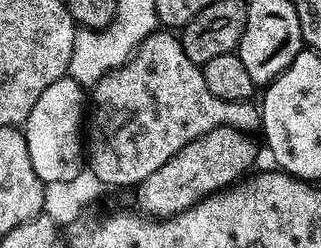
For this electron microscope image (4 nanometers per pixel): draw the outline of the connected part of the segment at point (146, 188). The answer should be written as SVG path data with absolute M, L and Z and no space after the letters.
M215 127L210 129L210 133L202 133L202 137L194 137L194 141L182 145L182 149L178 149L178 153L174 153L166 165L154 169L150 177L136 184L135 206L145 216L169 219L172 215L181 215L209 195L233 186L257 166L256 143L252 138L249 132L236 127Z

